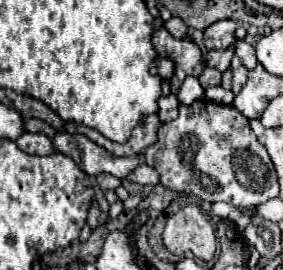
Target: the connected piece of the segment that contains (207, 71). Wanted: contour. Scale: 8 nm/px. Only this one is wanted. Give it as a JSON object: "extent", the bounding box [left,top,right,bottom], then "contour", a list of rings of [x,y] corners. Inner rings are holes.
{"extent":[200,68,220,88],"contour":[[[204,68],[204,72],[200,74],[200,84],[204,86],[204,88],[210,88],[210,86],[218,86],[220,84],[220,72],[216,70],[216,68]]]}

